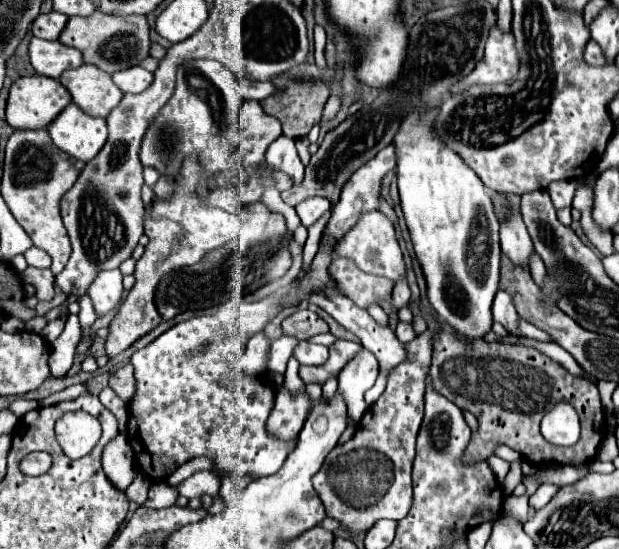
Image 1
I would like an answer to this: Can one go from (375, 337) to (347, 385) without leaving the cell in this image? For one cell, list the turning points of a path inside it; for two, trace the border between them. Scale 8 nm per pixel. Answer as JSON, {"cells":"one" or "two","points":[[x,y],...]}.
{"cells":"two","points":[[365,349],[374,354],[379,364],[379,376],[376,383],[365,393],[365,401],[369,407]]}

